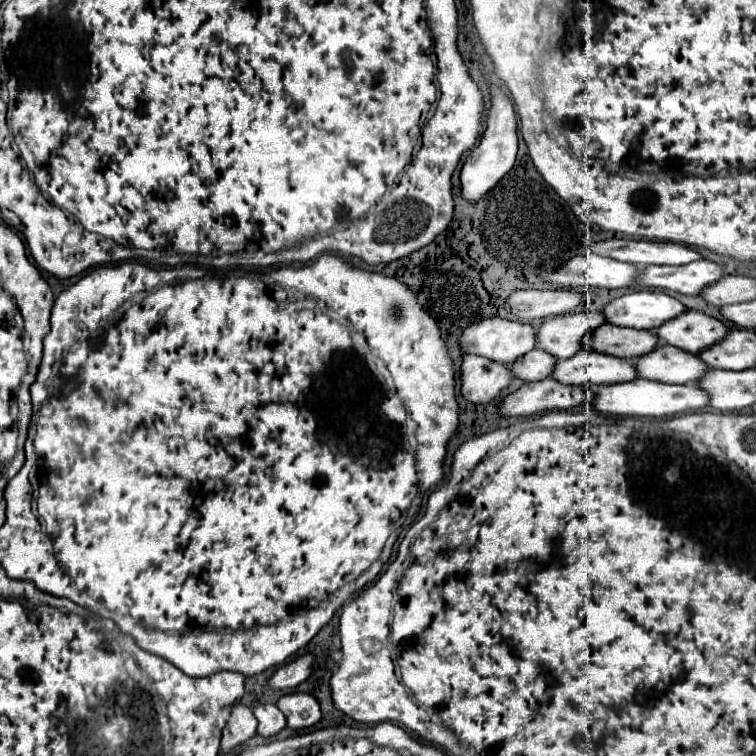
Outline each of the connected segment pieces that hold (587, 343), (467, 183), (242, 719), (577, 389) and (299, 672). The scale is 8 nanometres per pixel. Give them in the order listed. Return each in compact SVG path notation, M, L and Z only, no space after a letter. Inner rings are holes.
M612 324L598 326L596 332L590 332L584 338L584 350L600 352L616 358L638 358L650 352L658 344L658 338L652 330L634 330L620 328Z
M492 88L492 108L486 116L484 136L482 136L480 144L476 144L470 150L470 154L462 166L462 172L460 172L462 198L468 204L476 204L486 192L490 192L490 188L494 188L494 184L498 180L502 180L514 166L516 150L518 150L518 134L516 134L516 116L514 116L512 104L498 88Z
M236 704L236 708L232 708L232 716L222 732L222 742L220 742L222 754L232 752L236 746L240 746L248 738L252 738L256 734L256 724L258 722L252 714L252 708L244 706L244 704Z
M552 378L524 384L520 390L508 394L498 406L500 416L532 416L546 410L568 410L584 404L592 394L584 386L558 384Z
M304 654L288 664L282 664L268 680L268 686L272 690L286 690L286 688L294 690L298 684L302 684L312 674L312 666L314 666L314 656Z

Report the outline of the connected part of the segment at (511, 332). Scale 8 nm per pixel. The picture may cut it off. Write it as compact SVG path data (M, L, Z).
M486 318L462 330L460 350L486 356L494 362L512 364L536 346L536 328L504 318Z

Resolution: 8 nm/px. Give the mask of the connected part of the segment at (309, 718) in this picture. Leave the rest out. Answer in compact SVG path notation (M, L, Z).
M286 694L278 700L278 708L286 716L286 726L290 730L304 730L320 720L320 706L312 694Z

